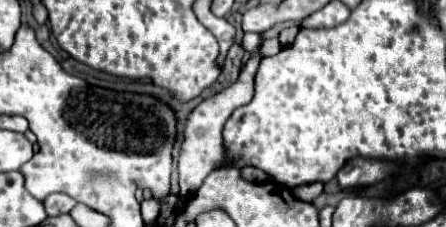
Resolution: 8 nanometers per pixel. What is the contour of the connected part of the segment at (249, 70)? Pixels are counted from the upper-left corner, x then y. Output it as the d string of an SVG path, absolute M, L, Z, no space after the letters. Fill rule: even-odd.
M249 32L243 36L241 42L243 49L251 52L251 58L247 60L245 68L241 70L239 78L235 84L231 84L229 88L221 90L215 96L205 98L199 106L195 106L195 110L191 112L189 120L187 120L187 128L185 128L185 142L181 148L181 156L179 156L179 186L181 186L181 196L187 200L191 198L199 186L203 184L203 180L207 178L207 174L211 174L213 170L221 168L219 162L223 162L225 154L225 146L223 146L223 126L227 122L227 118L231 116L231 112L243 104L247 104L253 98L253 76L257 72L259 60L261 60L261 46L263 46L263 36Z

